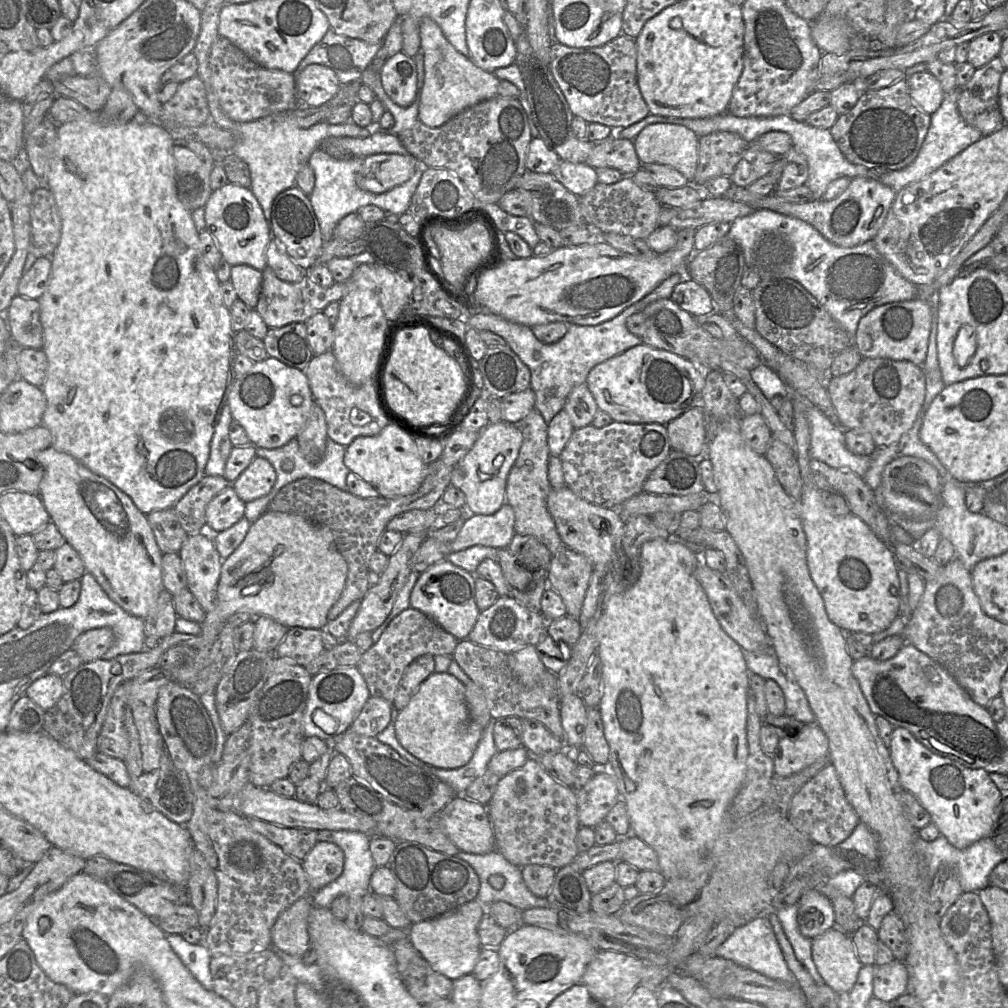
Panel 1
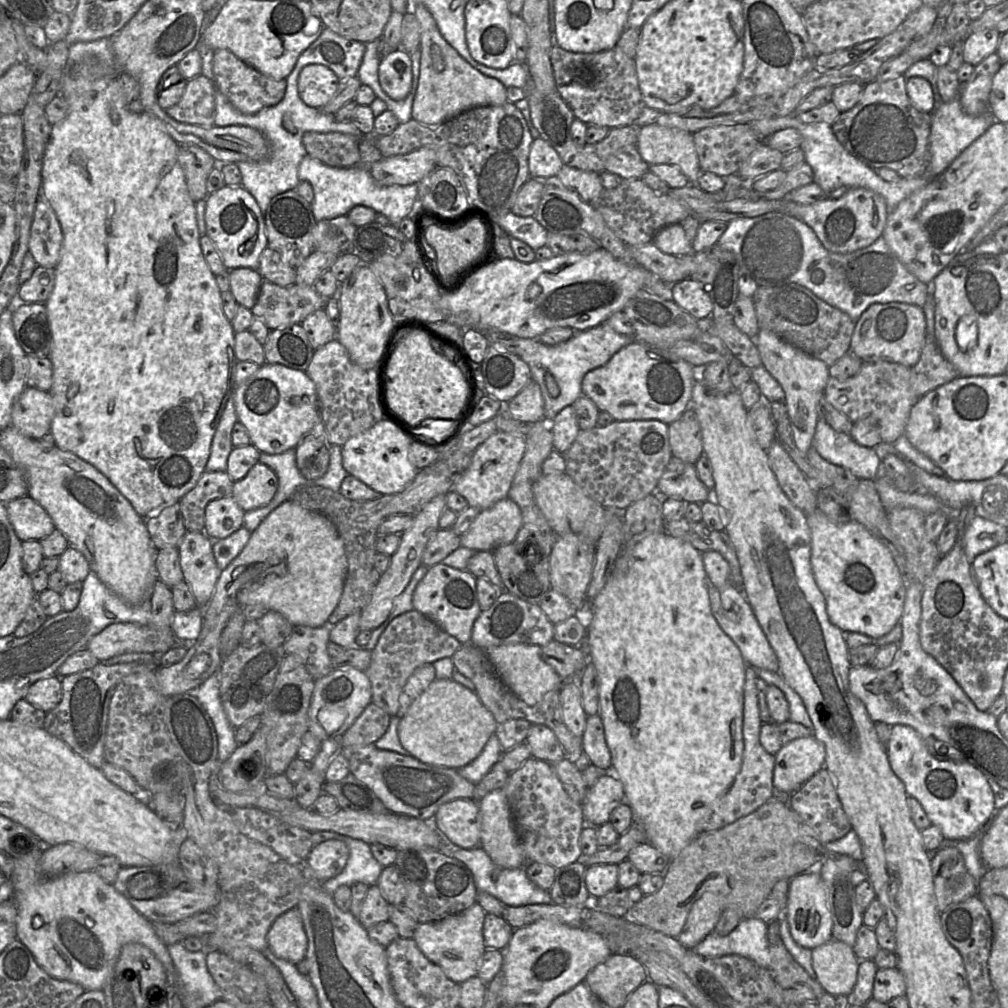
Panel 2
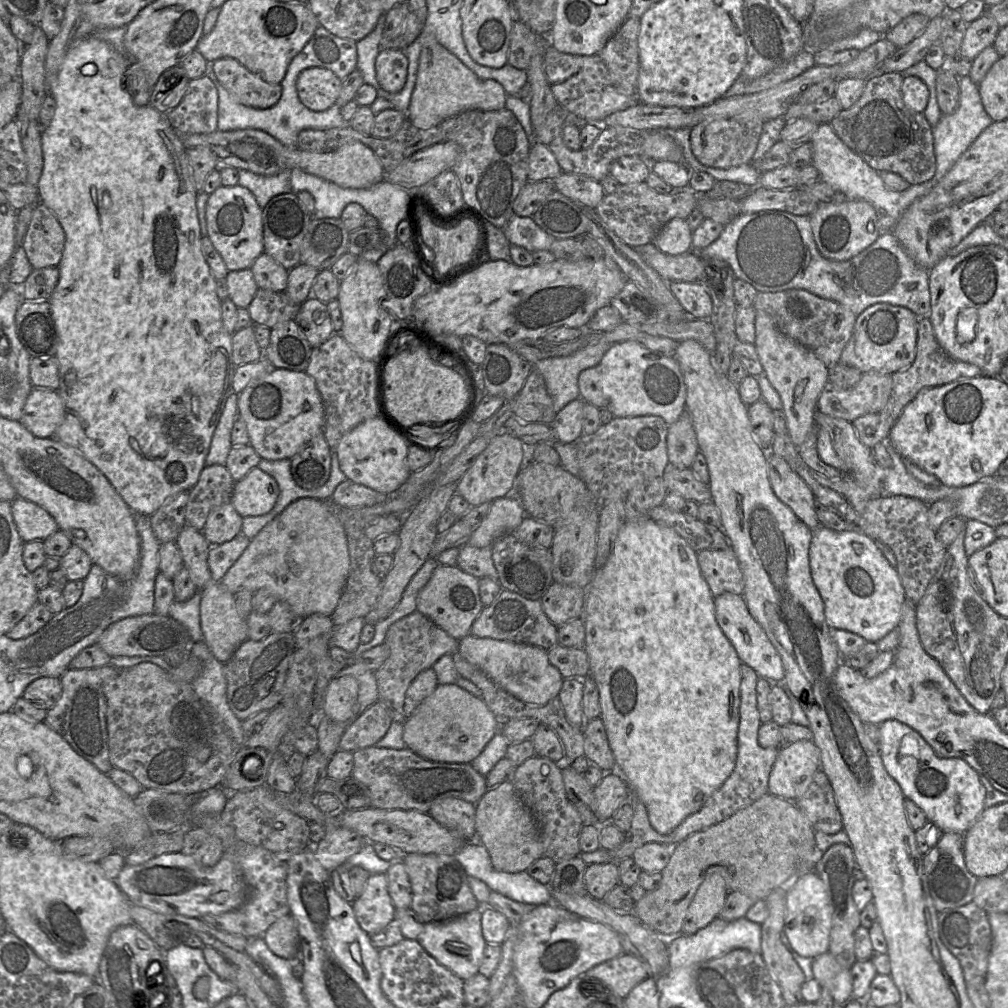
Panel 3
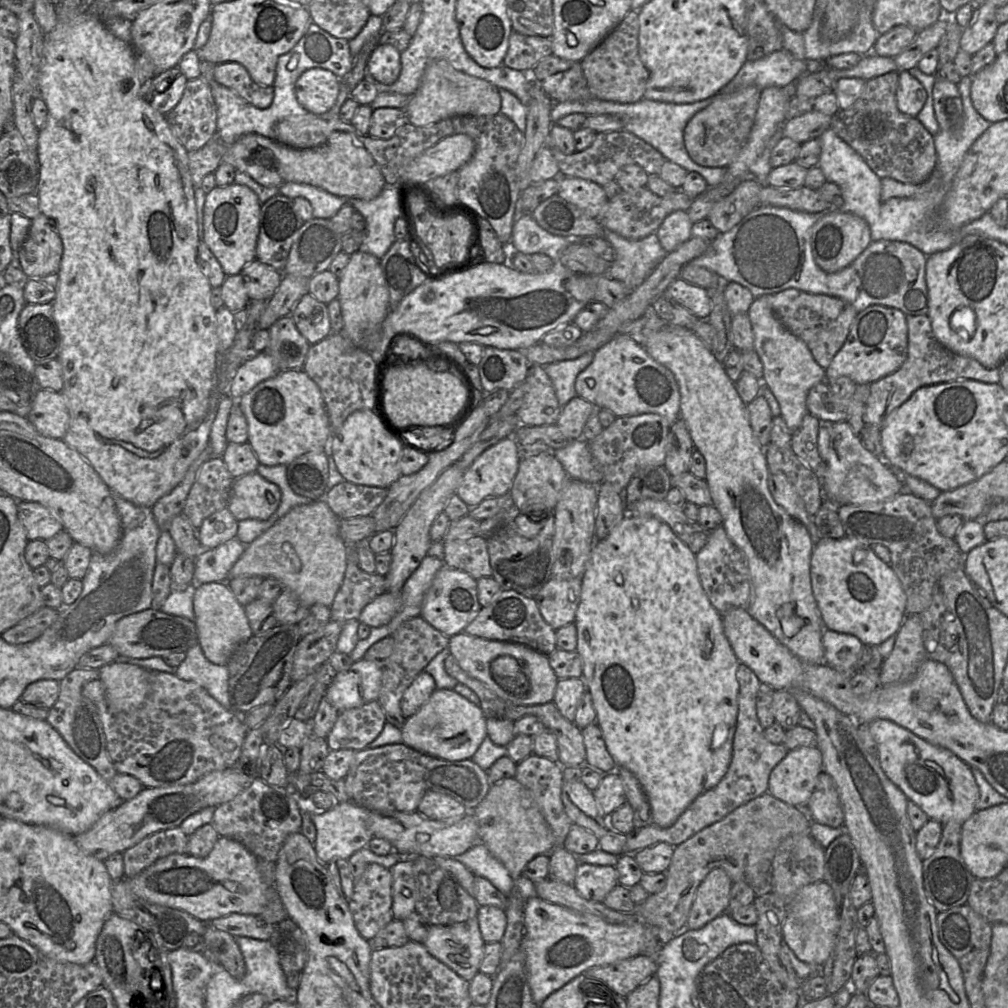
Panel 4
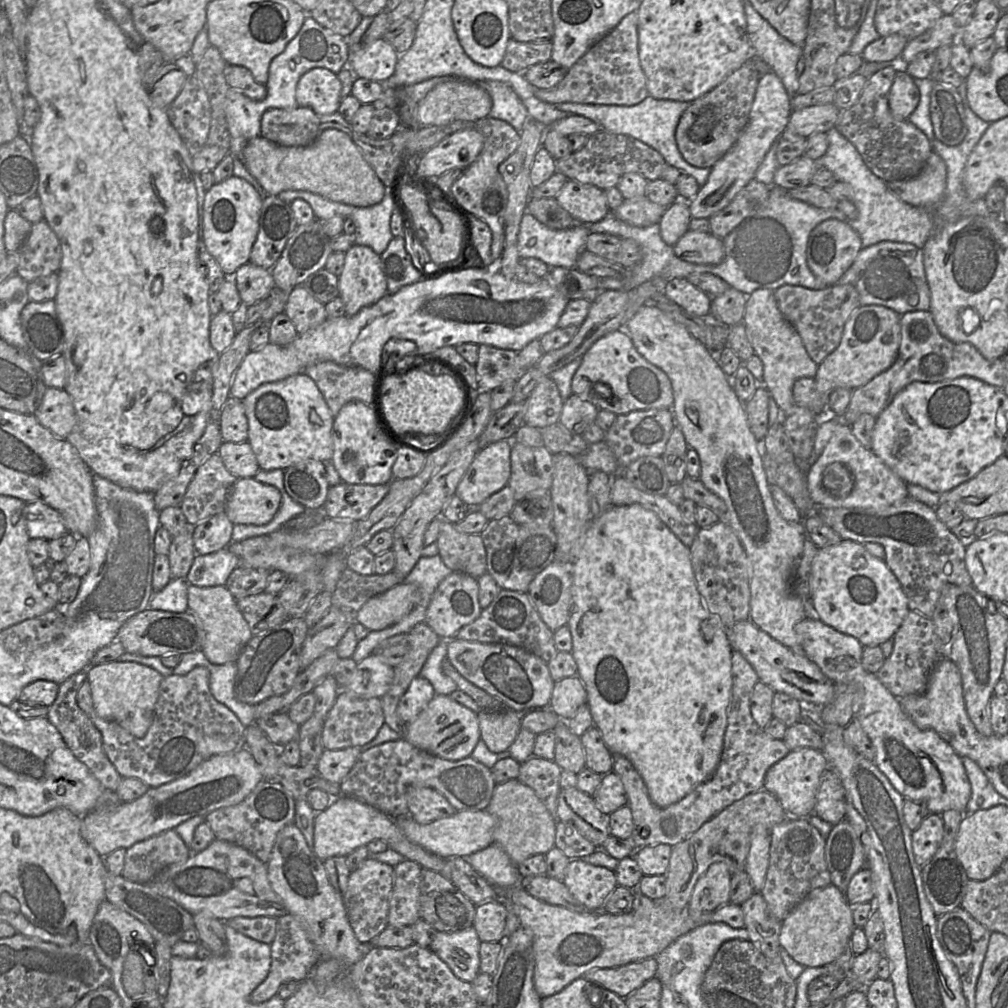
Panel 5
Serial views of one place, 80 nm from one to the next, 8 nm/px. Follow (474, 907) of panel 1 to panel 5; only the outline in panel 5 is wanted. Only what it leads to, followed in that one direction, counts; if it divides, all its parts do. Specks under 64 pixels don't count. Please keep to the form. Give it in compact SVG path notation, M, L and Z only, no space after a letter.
M472 926L453 933L437 931L430 950L448 965L457 978L472 983L480 972L480 943Z

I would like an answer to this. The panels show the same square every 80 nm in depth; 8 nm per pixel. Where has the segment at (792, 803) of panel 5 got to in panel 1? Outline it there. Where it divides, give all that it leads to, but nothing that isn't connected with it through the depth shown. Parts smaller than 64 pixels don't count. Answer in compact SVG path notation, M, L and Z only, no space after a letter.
M815 722L804 724L795 734L779 739L773 754L774 774L786 777L823 757L828 757L828 738Z

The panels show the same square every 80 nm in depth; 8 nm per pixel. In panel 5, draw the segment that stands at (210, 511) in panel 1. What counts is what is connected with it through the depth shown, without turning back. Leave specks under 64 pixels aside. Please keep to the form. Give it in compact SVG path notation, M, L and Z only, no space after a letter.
M226 512L205 518L193 527L193 542L196 554L207 555L226 548L232 542L234 524Z

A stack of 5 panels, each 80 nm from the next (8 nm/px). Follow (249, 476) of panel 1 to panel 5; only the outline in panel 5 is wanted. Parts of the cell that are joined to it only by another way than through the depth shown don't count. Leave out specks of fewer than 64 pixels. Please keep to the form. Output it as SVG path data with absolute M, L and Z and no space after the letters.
M254 477L238 478L226 503L226 514L233 524L266 525L281 505L280 491Z

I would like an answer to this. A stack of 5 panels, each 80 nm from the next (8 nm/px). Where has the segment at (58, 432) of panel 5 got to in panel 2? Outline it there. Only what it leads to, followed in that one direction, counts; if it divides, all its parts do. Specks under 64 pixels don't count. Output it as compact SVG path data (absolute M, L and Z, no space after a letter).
M27 386L13 402L11 426L24 436L41 439L51 431L54 415L50 392Z

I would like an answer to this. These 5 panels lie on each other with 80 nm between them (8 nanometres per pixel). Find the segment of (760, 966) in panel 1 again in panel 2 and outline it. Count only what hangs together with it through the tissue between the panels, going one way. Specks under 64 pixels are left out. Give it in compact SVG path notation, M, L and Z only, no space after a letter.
M755 916L742 918L729 934L721 936L712 932L691 950L704 957L735 954L751 959L761 967L769 969L767 929L768 924L760 918Z

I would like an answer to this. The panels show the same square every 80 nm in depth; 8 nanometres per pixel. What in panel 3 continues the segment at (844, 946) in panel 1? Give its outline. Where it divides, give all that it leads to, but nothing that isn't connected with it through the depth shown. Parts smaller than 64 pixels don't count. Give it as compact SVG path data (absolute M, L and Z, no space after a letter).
M829 951L813 958L813 974L820 986L830 991L834 1003L847 1004L853 998L851 969L841 966Z

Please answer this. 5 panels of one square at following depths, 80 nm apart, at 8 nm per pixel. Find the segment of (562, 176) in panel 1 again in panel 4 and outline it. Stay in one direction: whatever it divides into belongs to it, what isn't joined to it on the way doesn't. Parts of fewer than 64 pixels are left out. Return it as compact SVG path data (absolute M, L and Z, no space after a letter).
M559 177L558 196L577 206L589 217L598 219L602 215L608 202L602 186L581 178Z

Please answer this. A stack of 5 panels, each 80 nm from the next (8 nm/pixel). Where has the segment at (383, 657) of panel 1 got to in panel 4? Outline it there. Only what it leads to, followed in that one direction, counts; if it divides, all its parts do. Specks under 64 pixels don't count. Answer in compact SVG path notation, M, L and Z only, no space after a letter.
M421 616L404 621L391 636L394 639L394 649L382 668L378 702L383 709L386 721L401 729L406 720L401 712L401 698L404 691L441 650L448 648L449 637L435 629Z

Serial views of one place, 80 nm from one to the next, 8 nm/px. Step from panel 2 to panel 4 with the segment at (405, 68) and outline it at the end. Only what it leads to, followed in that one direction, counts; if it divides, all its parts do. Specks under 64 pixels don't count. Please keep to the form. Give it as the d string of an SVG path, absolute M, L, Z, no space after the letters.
M378 44L368 58L367 74L383 84L394 83L401 71L400 54L392 45Z

